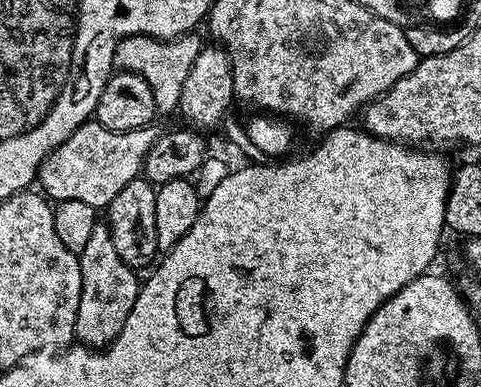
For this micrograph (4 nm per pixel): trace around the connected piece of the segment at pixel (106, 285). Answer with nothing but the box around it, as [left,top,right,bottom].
[74,224,140,348]

